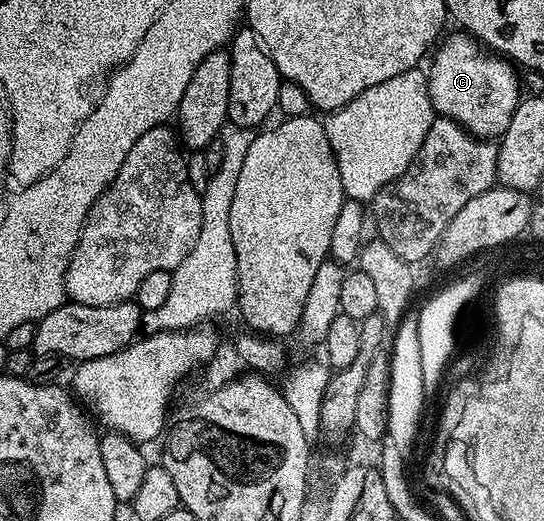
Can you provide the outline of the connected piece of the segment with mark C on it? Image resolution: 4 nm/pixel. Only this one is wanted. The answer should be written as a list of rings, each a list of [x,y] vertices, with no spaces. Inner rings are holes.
[[[464,32],[456,33],[432,51],[433,63],[427,66],[431,104],[440,117],[450,118],[473,137],[500,139],[523,97],[518,71],[510,59],[482,46],[476,38]]]

